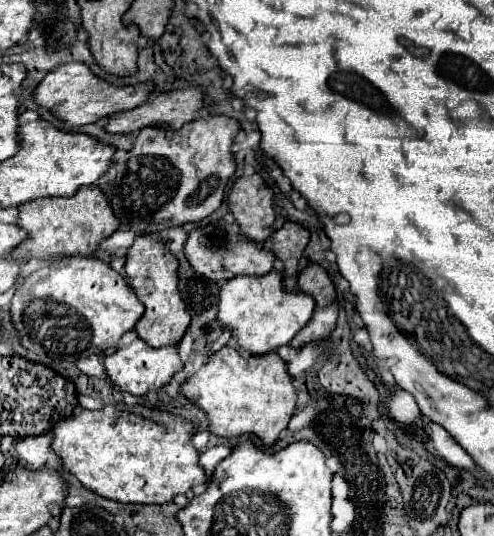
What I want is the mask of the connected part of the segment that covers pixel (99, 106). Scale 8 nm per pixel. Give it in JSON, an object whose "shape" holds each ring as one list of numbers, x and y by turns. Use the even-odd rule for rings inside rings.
{"shape":[[68,62,58,68,54,68,36,88,34,98,42,108,50,108,60,120,64,120,70,128,84,126,88,122,96,122,100,118,106,118,116,112,132,110,148,100,148,96,154,92,154,82,138,82,130,86,118,86,112,84,100,76,96,76,88,64,84,62]]}

